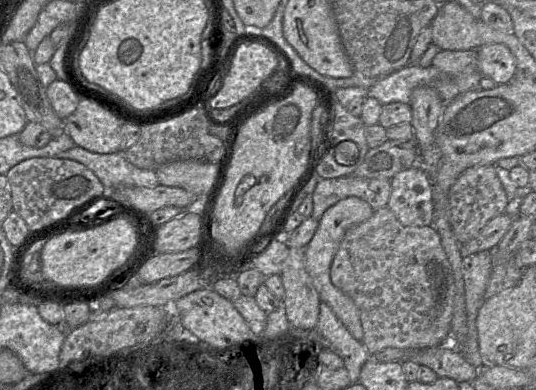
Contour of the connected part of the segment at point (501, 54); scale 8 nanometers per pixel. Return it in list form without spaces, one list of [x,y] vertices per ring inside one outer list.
[[[503,43],[485,44],[476,49],[476,67],[483,76],[503,84],[515,74],[515,57]]]

